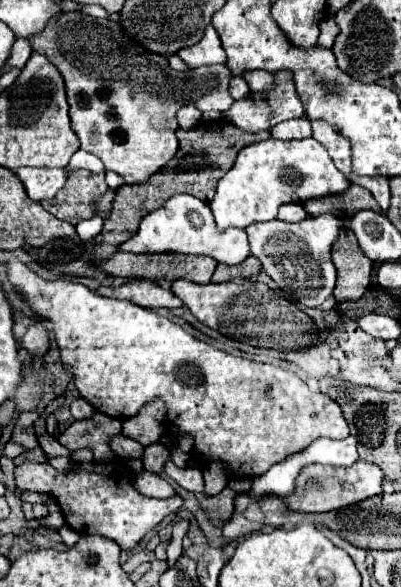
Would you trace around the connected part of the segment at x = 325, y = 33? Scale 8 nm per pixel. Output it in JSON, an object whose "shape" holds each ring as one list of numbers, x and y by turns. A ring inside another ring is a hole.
{"shape":[[334,16,324,18,324,20,320,22,320,38,318,38,318,44,320,44,322,48,332,48,338,32,340,32,340,28,338,28,338,24,334,22]]}

